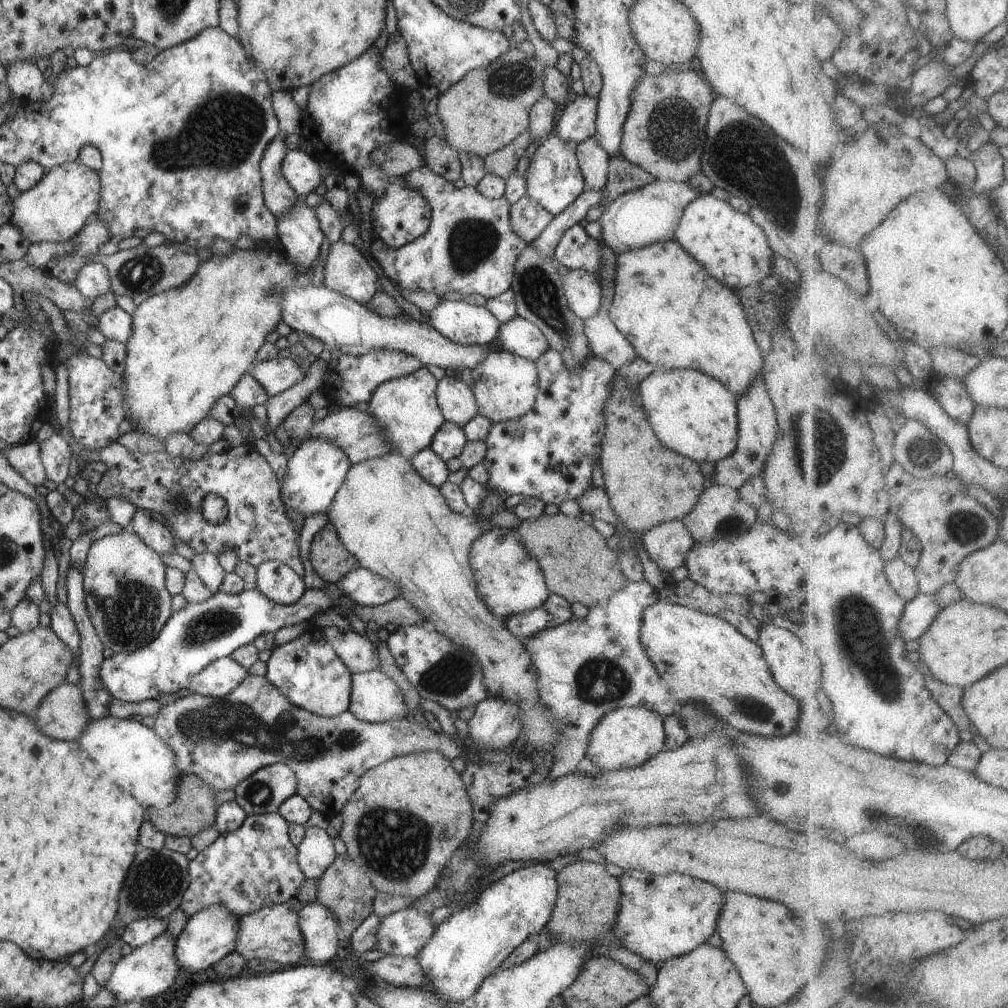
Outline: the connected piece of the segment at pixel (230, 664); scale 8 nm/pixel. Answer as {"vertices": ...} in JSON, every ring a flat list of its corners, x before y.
{"vertices":[[220,657,190,677,188,688,202,696,225,697,248,676,247,669,230,657]]}

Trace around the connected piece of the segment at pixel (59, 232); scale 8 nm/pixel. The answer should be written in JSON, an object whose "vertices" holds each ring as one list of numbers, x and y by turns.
{"vertices":[[80,161,52,167,37,185,11,199,9,222,20,229,30,244,70,241,84,228,88,217,98,211,100,191,99,174]]}

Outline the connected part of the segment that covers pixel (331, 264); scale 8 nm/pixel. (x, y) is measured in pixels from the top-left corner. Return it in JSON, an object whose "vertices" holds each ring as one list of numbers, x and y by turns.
{"vertices":[[343,240,331,243,324,268,322,285,328,290,333,290,363,305,376,294,376,282,380,278,376,275,372,266,368,264,368,260,362,256,353,244,345,243]]}

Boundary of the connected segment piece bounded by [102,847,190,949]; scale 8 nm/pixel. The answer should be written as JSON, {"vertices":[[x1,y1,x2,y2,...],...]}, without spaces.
{"vertices":[[166,847,160,850,144,849,136,854,134,864,128,870,126,882,118,896,118,912,111,927,104,935,102,948,112,946,129,922,136,919,166,920,174,910,181,906,183,894,188,889,190,877,186,855,171,851]]}

